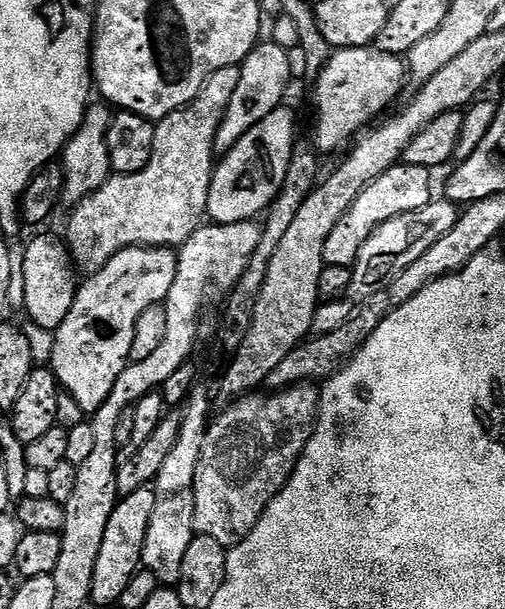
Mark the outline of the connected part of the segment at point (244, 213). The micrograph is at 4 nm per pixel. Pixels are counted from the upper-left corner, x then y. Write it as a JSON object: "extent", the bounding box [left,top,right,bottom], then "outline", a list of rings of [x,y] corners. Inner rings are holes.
{"extent":[206,107,296,224],"outline":[[[289,107],[277,108],[264,122],[256,122],[230,152],[217,161],[208,190],[206,216],[215,224],[235,224],[261,217],[282,189],[296,143],[294,116]]]}

